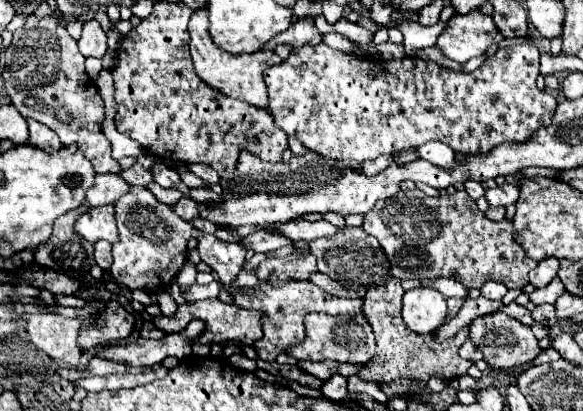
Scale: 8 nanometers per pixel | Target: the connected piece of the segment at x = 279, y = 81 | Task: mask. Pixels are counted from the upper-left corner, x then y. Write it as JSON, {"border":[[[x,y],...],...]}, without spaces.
{"border":[[[325,44],[293,48],[287,60],[265,70],[269,110],[275,124],[287,136],[295,136],[307,150],[313,150],[319,156],[353,160],[357,164],[381,154],[419,148],[429,140],[449,144],[455,152],[465,152],[467,156],[485,156],[499,144],[527,142],[533,132],[551,126],[559,104],[553,94],[535,86],[539,76],[539,50],[533,44],[499,48],[473,72],[455,72],[423,58],[395,60],[387,62],[381,70],[375,68],[379,66],[373,66],[373,60],[369,58],[355,58],[353,54],[345,54]]]}

